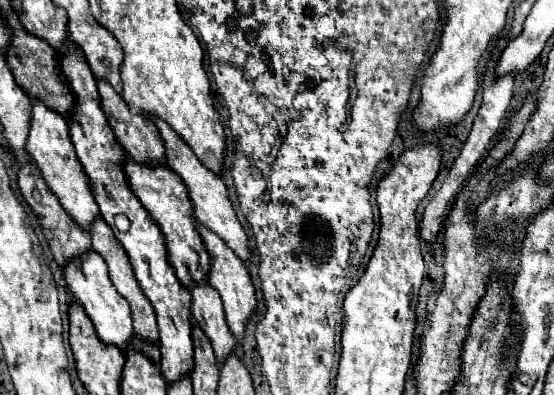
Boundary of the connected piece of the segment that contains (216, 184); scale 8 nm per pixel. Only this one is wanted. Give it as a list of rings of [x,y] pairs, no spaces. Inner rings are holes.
[[[155,121],[163,141],[165,141],[165,149],[167,149],[167,163],[169,167],[183,179],[183,183],[187,185],[189,189],[189,197],[193,201],[193,211],[195,211],[195,219],[205,225],[209,231],[213,231],[215,235],[219,235],[229,249],[235,251],[235,255],[243,261],[243,263],[249,263],[251,261],[251,251],[249,251],[249,243],[247,243],[247,235],[233,211],[233,205],[227,197],[227,189],[225,189],[225,183],[221,179],[217,179],[217,175],[213,175],[207,167],[203,167],[203,163],[197,159],[197,155],[191,153],[189,145],[185,145],[181,141],[181,137],[169,127],[165,125],[165,121]]]

